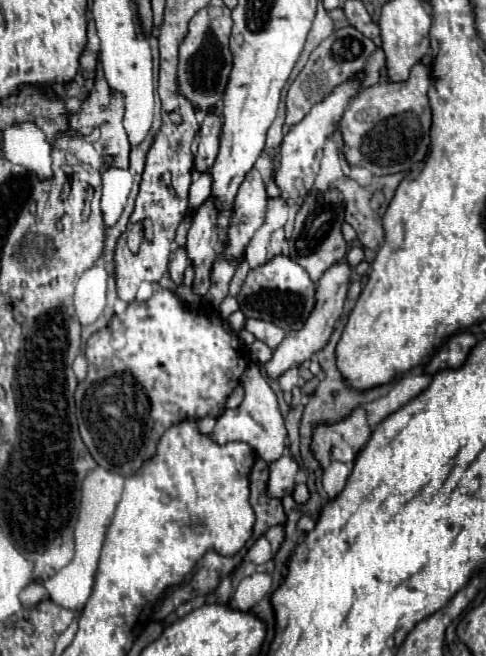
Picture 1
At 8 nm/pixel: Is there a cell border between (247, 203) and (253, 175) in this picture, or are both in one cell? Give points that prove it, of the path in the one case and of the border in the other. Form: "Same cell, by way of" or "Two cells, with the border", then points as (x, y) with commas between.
Same cell, by way of (252, 201)

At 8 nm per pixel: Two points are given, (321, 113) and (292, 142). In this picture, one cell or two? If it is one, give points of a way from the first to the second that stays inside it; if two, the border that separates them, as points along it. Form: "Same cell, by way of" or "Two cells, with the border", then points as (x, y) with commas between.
Same cell, by way of (306, 127)

